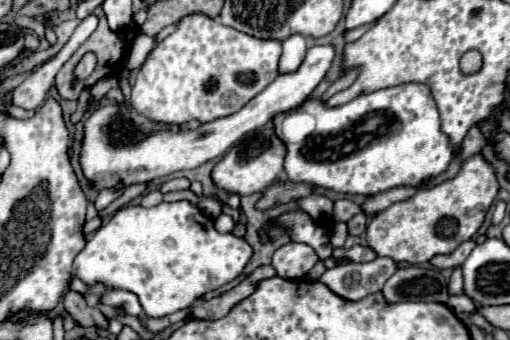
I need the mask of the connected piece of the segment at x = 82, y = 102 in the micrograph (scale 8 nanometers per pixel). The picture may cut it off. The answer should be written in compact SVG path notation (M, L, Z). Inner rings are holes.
M84 89L80 94L80 98L78 98L78 108L76 108L76 112L72 114L72 122L80 122L80 118L84 116L84 112L88 110L88 98L91 96L89 89Z

